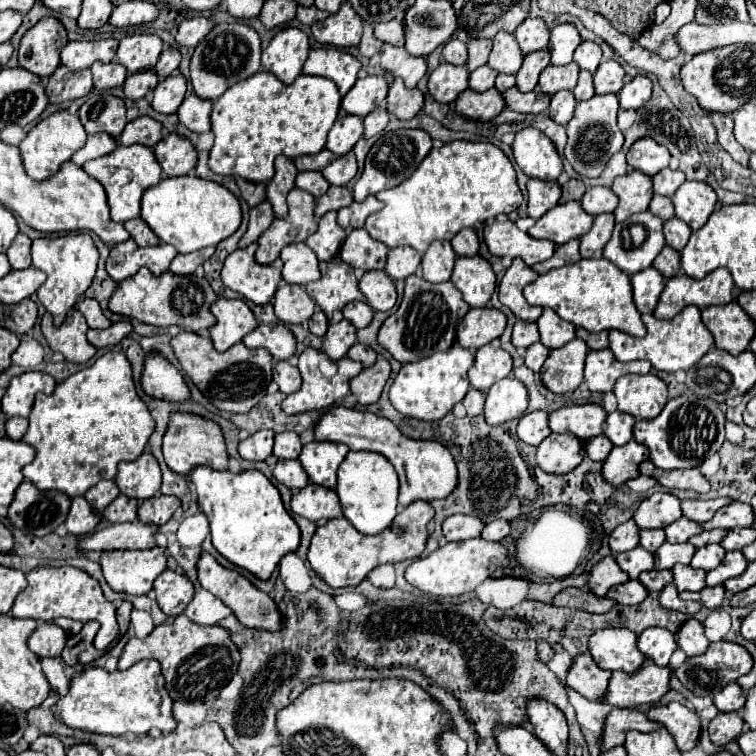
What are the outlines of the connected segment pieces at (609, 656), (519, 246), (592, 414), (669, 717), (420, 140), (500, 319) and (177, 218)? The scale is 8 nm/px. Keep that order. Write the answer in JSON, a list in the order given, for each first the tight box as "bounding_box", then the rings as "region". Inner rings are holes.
[{"bounding_box":[589,629,643,673],"region":[[[599,629],[589,639],[593,661],[607,671],[633,673],[643,663],[643,653],[637,649],[637,635],[627,629]]]},{"bounding_box":[483,221,555,267],"region":[[[493,221],[483,229],[483,241],[489,247],[489,253],[495,257],[521,257],[529,267],[545,261],[553,255],[555,245],[547,241],[537,241],[523,233],[513,221]]]},{"bounding_box":[549,403,605,441],"region":[[[595,403],[561,407],[549,415],[549,429],[555,433],[573,433],[587,441],[603,433],[605,417],[605,409]]]},{"bounding_box":[647,703,701,751],"region":[[[667,703],[667,705],[653,705],[647,713],[651,721],[661,723],[677,741],[681,751],[689,751],[699,743],[701,721],[697,713],[681,703]]]},{"bounding_box":[353,129,431,201],"region":[[[395,129],[395,131],[383,133],[373,143],[371,151],[367,153],[365,171],[353,187],[355,201],[363,201],[365,197],[375,195],[383,189],[393,189],[393,187],[401,185],[407,177],[411,177],[411,173],[419,167],[419,163],[427,157],[429,151],[431,151],[431,137],[423,129]],[[393,177],[395,177],[395,181],[393,181]]]},{"bounding_box":[457,309,505,349],"region":[[[469,309],[457,327],[457,343],[465,349],[479,349],[501,337],[505,323],[505,315],[497,309]]]},{"bounding_box":[141,175,241,253],"region":[[[193,175],[167,177],[149,187],[141,201],[141,219],[163,241],[177,247],[179,253],[193,253],[233,235],[241,225],[241,207],[237,197],[213,181]]]}]

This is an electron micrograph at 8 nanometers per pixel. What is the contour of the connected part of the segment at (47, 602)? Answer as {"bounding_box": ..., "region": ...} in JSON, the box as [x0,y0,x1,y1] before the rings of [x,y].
{"bounding_box":[11,567,119,651],"region":[[[37,567],[27,573],[27,581],[29,581],[27,589],[21,591],[11,609],[13,617],[35,619],[35,621],[53,621],[57,617],[77,619],[81,623],[97,621],[100,629],[98,638],[94,639],[94,646],[101,651],[105,651],[119,635],[115,605],[103,597],[99,583],[85,571],[79,571],[75,567]]]}

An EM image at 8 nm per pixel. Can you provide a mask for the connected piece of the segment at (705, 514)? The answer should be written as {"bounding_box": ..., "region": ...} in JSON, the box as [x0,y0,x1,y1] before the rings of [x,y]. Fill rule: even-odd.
{"bounding_box":[681,499,731,523],"region":[[[709,499],[709,501],[681,501],[681,511],[683,511],[683,517],[695,521],[695,523],[705,523],[709,521],[717,509],[721,509],[725,503],[731,503],[731,499]]]}

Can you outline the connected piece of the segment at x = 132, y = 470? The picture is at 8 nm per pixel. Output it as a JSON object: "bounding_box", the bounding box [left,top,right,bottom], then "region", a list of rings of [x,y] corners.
{"bounding_box":[115,453,161,499],"region":[[[143,453],[135,461],[119,463],[119,473],[115,477],[119,491],[133,499],[151,499],[161,487],[161,469],[151,453]]]}

